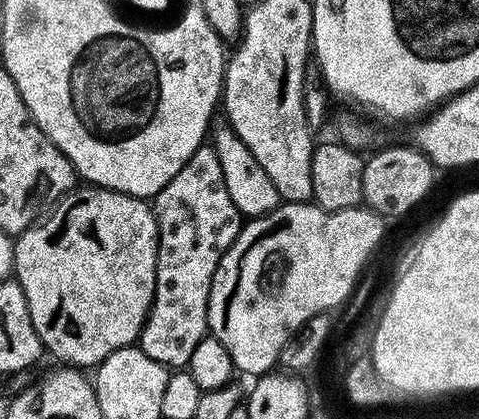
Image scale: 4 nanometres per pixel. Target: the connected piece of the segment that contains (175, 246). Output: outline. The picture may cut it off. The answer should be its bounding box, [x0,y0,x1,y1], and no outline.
[137,146,241,369]

